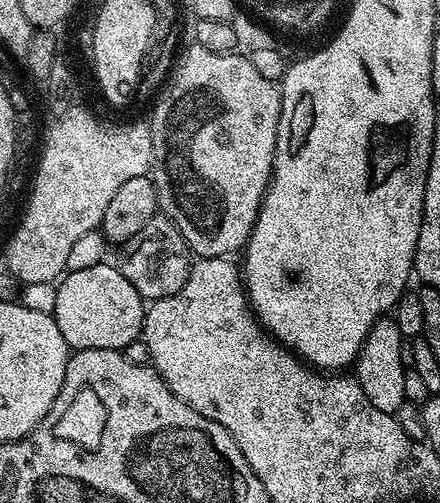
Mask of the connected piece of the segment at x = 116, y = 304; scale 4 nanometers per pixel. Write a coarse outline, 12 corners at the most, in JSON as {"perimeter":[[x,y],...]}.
{"perimeter":[[117,265],[71,270],[52,313],[71,351],[125,351],[144,300]]}

